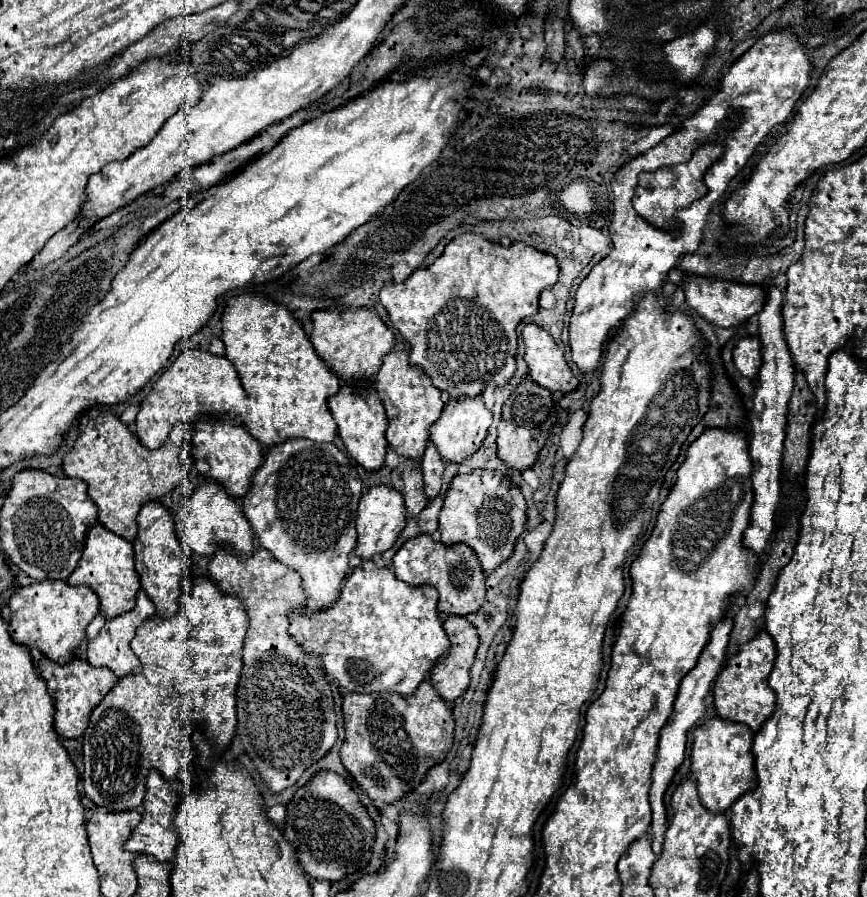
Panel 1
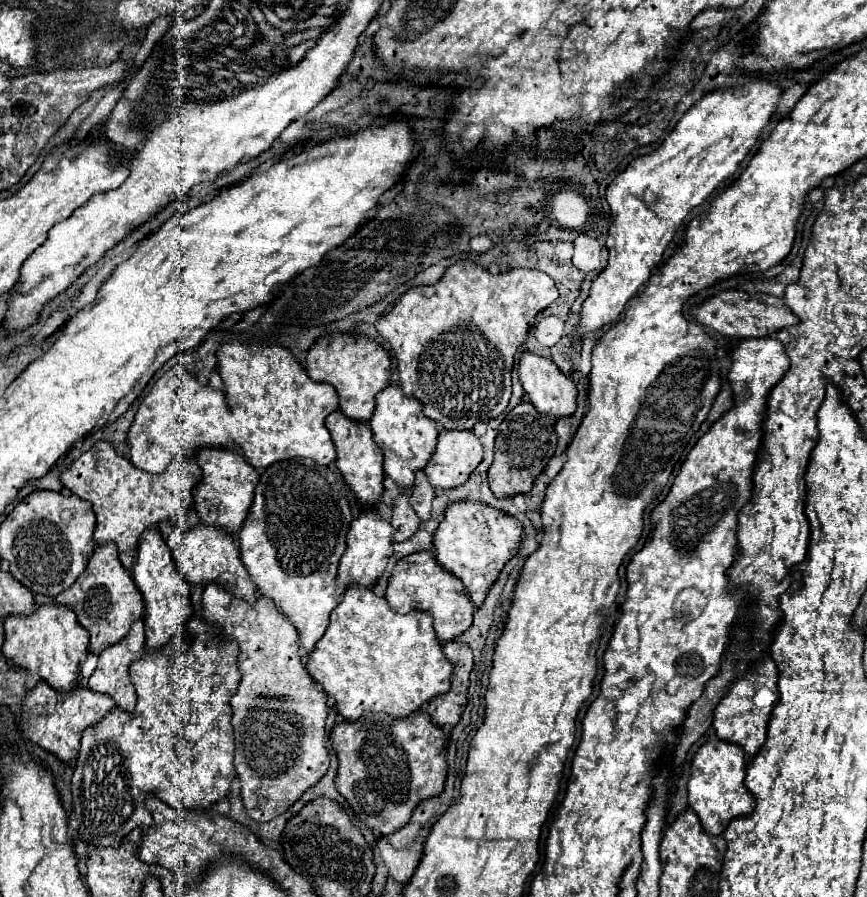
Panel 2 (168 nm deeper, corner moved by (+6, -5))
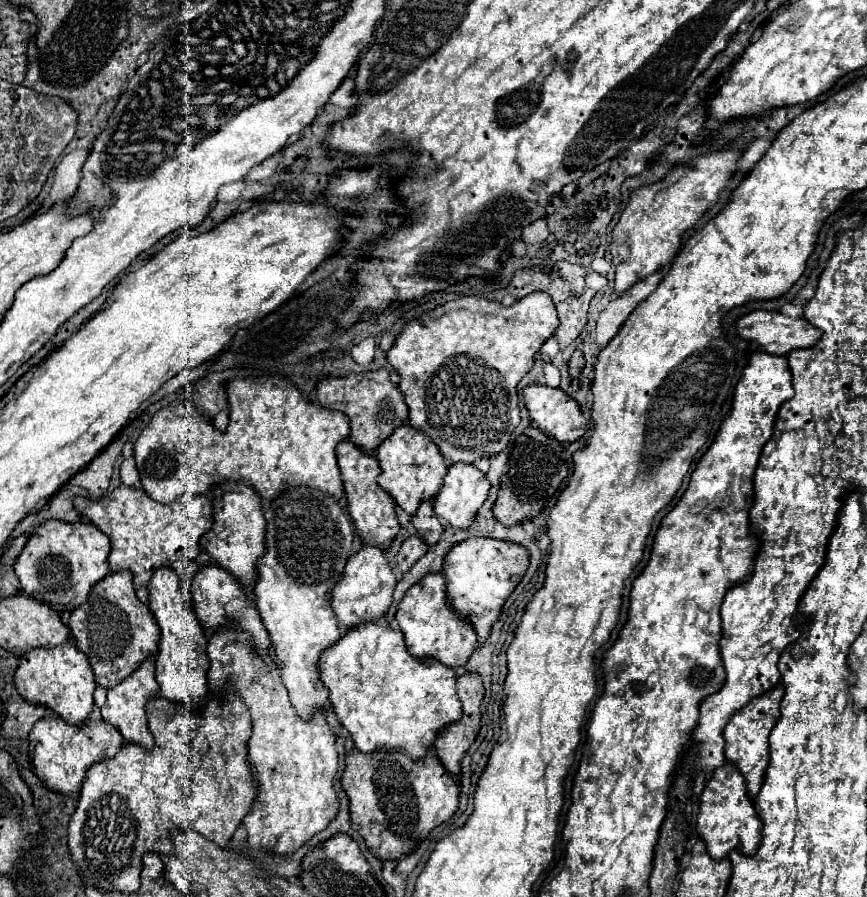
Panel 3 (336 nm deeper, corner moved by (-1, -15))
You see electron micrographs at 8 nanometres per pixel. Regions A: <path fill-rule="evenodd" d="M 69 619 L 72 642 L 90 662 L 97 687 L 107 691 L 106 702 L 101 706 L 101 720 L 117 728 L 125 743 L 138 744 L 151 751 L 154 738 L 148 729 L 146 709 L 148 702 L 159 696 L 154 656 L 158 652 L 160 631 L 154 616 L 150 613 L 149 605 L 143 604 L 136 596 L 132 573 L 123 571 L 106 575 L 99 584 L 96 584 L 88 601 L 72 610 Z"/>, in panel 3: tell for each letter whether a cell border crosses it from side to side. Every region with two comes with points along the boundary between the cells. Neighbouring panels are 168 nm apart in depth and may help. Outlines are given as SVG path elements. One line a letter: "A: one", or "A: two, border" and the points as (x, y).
A: two, border (153, 656), (149, 655), (124, 679), (107, 691)

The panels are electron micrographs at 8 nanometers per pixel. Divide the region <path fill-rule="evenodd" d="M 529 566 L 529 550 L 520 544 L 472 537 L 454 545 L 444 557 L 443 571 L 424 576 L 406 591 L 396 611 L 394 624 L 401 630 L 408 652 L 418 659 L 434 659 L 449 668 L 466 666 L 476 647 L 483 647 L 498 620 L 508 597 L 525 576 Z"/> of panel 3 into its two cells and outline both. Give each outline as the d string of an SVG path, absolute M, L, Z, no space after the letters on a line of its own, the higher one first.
M472 537L454 545L444 557L446 599L462 619L466 619L477 634L477 647L483 647L498 620L508 597L525 576L529 566L529 550L520 544Z
M442 572L430 573L424 576L420 582L413 584L406 591L404 599L398 605L394 624L396 628L401 630L406 648L414 657L418 657L418 659L434 659L452 669L466 666L477 647L476 632L470 627L466 619L462 619L459 613L453 610L446 599L446 578Z

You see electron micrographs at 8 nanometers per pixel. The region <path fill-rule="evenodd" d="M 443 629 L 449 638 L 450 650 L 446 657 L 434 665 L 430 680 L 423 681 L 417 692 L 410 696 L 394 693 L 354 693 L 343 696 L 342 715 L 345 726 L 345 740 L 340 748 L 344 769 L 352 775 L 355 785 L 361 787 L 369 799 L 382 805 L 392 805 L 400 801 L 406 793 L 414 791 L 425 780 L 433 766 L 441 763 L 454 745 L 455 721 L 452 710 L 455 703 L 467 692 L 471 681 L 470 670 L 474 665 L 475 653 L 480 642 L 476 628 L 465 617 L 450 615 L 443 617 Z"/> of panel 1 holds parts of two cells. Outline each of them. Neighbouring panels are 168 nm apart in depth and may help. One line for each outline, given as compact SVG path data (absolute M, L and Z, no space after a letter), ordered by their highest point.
M456 615L443 617L443 629L449 638L450 650L446 657L442 657L440 662L434 665L430 673L430 682L436 693L452 706L459 703L469 688L470 670L474 665L480 639L476 628L465 617Z
M430 680L423 681L417 692L410 696L394 693L354 693L343 696L342 715L345 740L340 748L344 769L352 775L355 785L361 787L369 799L382 805L400 801L406 793L414 791L425 780L433 766L441 763L454 745L454 728L457 721L452 715L453 707L436 693Z

